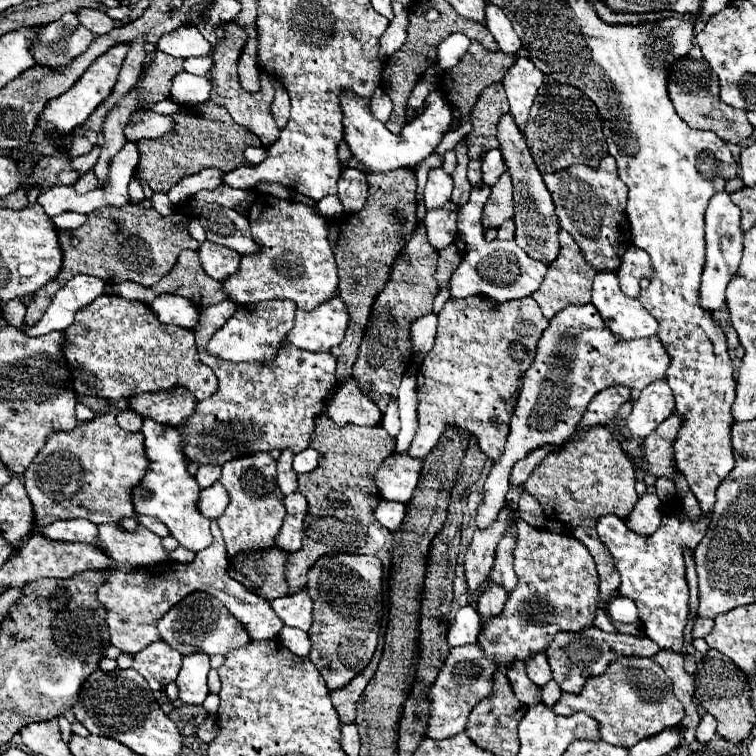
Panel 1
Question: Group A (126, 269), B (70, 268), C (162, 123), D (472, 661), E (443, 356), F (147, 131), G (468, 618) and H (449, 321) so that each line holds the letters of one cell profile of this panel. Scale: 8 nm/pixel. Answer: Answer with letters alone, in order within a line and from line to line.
A B
C F
D
E H
G

